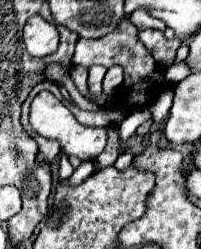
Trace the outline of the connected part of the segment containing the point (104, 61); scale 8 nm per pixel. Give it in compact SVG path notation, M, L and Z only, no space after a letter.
M124 17L120 19L118 27L114 31L110 31L108 35L104 37L98 37L98 39L78 39L76 43L76 49L74 49L74 55L72 55L72 63L78 63L78 65L84 65L84 67L92 67L92 65L104 65L104 67L112 67L112 65L120 65L124 69L124 83L122 83L122 89L120 89L120 95L116 95L116 101L106 105L106 107L100 107L96 111L84 111L80 109L76 103L64 99L61 92L55 82L43 81L38 83L30 92L25 102L21 107L21 123L28 131L30 137L34 137L34 141L38 143L38 155L36 155L36 163L50 163L60 152L60 145L56 140L42 139L42 136L36 135L34 129L30 127L28 123L30 104L40 91L48 90L65 105L68 105L74 113L74 117L82 123L82 125L88 125L88 127L118 127L130 113L130 109L136 109L136 107L146 107L150 105L152 99L156 99L168 85L166 77L164 77L164 71L158 69L154 57L148 53L148 49L138 41L136 37L136 27L132 25L130 17Z

